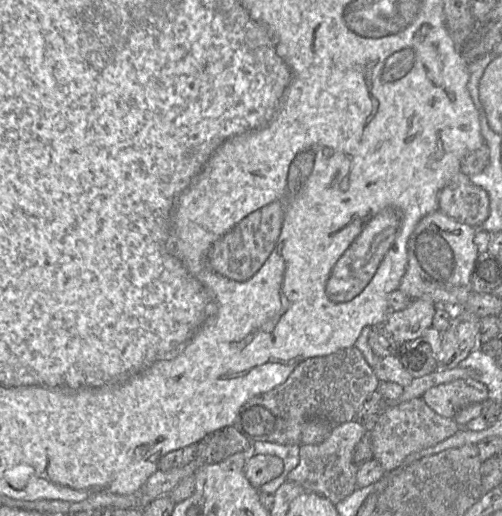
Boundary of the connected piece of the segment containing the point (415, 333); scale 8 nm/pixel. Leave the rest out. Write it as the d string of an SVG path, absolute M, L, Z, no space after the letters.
M413 299L405 309L389 311L384 327L398 344L404 344L422 337L432 326L435 311L430 300Z

